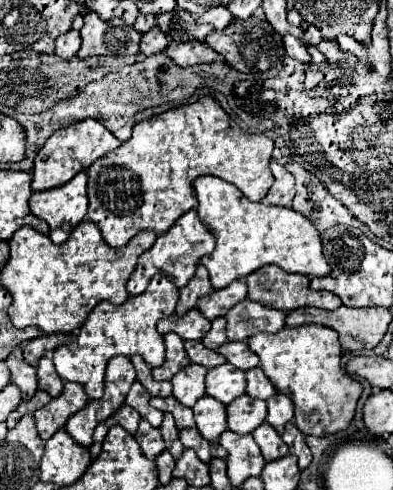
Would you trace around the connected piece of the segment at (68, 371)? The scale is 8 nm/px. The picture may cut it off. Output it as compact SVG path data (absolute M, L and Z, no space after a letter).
M157 273L149 281L147 289L141 295L129 297L121 305L113 305L109 301L101 301L85 319L85 323L79 329L79 335L75 343L61 345L57 351L53 351L53 363L61 379L75 381L85 387L85 393L89 399L99 399L103 395L103 377L105 377L105 365L115 355L141 355L149 367L159 367L165 361L165 345L163 337L157 333L155 325L159 319L171 315L175 311L179 299L177 285Z

